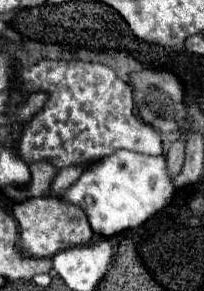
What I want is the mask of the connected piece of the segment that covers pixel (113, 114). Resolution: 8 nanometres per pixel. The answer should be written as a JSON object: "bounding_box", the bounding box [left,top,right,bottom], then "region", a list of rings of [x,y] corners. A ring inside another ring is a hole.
{"bounding_box":[18,61,162,167],"region":[[[40,61],[38,65],[30,69],[20,69],[18,71],[20,85],[26,87],[26,91],[48,91],[48,101],[44,109],[30,121],[26,123],[22,137],[18,141],[18,153],[28,161],[40,161],[40,159],[50,159],[56,167],[68,167],[68,165],[92,165],[102,157],[112,155],[118,149],[130,149],[136,153],[146,153],[146,155],[162,155],[162,141],[160,133],[154,131],[150,125],[140,123],[132,109],[132,91],[128,85],[116,77],[116,73],[102,65],[102,63],[86,63],[86,61]]]}

